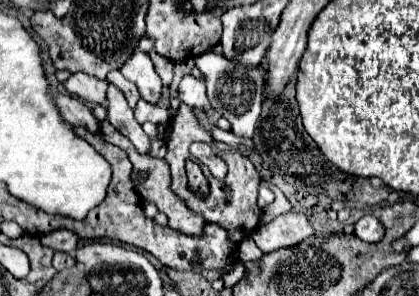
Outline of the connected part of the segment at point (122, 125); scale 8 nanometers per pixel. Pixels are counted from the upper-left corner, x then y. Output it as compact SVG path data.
M108 84L108 92L106 92L106 112L108 112L108 116L106 116L108 122L120 134L124 134L134 144L134 148L140 154L146 154L148 152L148 146L150 146L150 140L142 132L140 124L134 120L134 112L128 106L124 94L116 86L112 86L112 84Z

